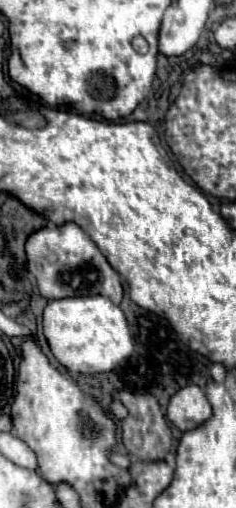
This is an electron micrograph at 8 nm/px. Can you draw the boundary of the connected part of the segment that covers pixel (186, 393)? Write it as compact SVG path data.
M189 384L179 392L175 392L167 408L167 418L181 432L201 426L211 416L213 416L213 408L209 406L205 391L195 384Z

